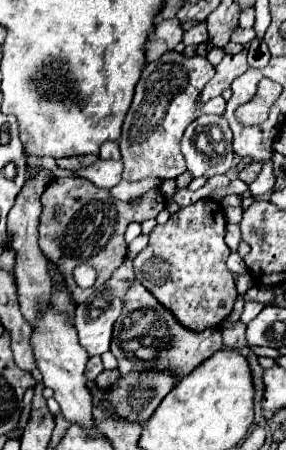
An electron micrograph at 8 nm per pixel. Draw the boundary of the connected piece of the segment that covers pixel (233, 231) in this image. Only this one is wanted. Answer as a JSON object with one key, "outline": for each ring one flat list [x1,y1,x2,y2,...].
{"outline":[[227,224,227,234,225,234,225,242,231,250,237,250,239,242,241,242,241,230,239,224]]}

